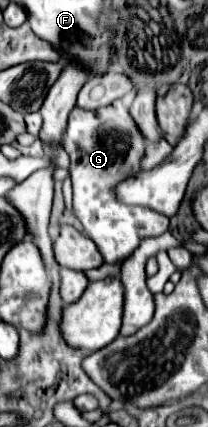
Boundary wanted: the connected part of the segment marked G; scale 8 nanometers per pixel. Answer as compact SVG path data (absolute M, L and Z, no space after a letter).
M119 99L107 107L95 111L83 111L75 107L69 115L69 125L63 137L63 149L71 157L71 181L73 181L73 209L81 221L89 239L95 241L105 263L125 259L147 237L163 235L169 229L169 217L151 207L125 205L115 199L115 187L123 179L135 177L141 171L141 159L145 157L143 133L131 119L129 107Z

